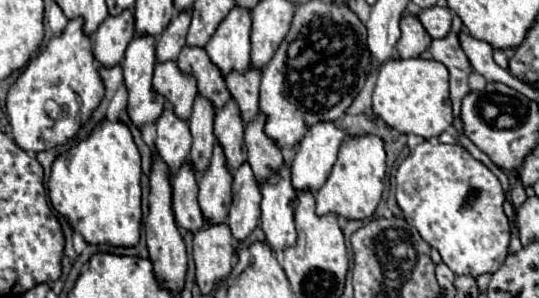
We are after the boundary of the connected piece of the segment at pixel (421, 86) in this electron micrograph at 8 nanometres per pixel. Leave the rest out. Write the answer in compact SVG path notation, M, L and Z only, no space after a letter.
M392 58L382 64L374 96L374 114L400 134L418 134L426 140L438 138L452 124L452 102L448 92L448 68L438 60Z

